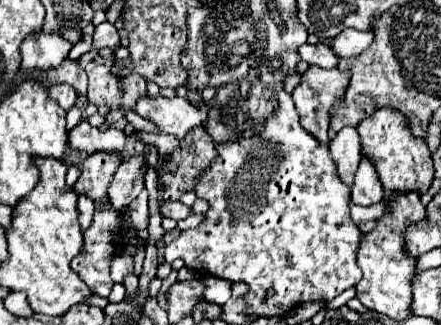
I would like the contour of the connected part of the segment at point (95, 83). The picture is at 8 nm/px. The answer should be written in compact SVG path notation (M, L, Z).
M94 50L84 53L79 57L79 65L85 69L89 75L89 103L97 105L97 107L107 107L107 109L123 109L127 121L131 123L131 127L135 131L147 131L147 133L161 133L159 127L155 127L155 123L149 123L149 119L143 119L137 111L135 111L135 103L139 97L147 95L147 81L139 74L129 75L125 78L118 78L111 72L113 67L113 59L105 61Z

